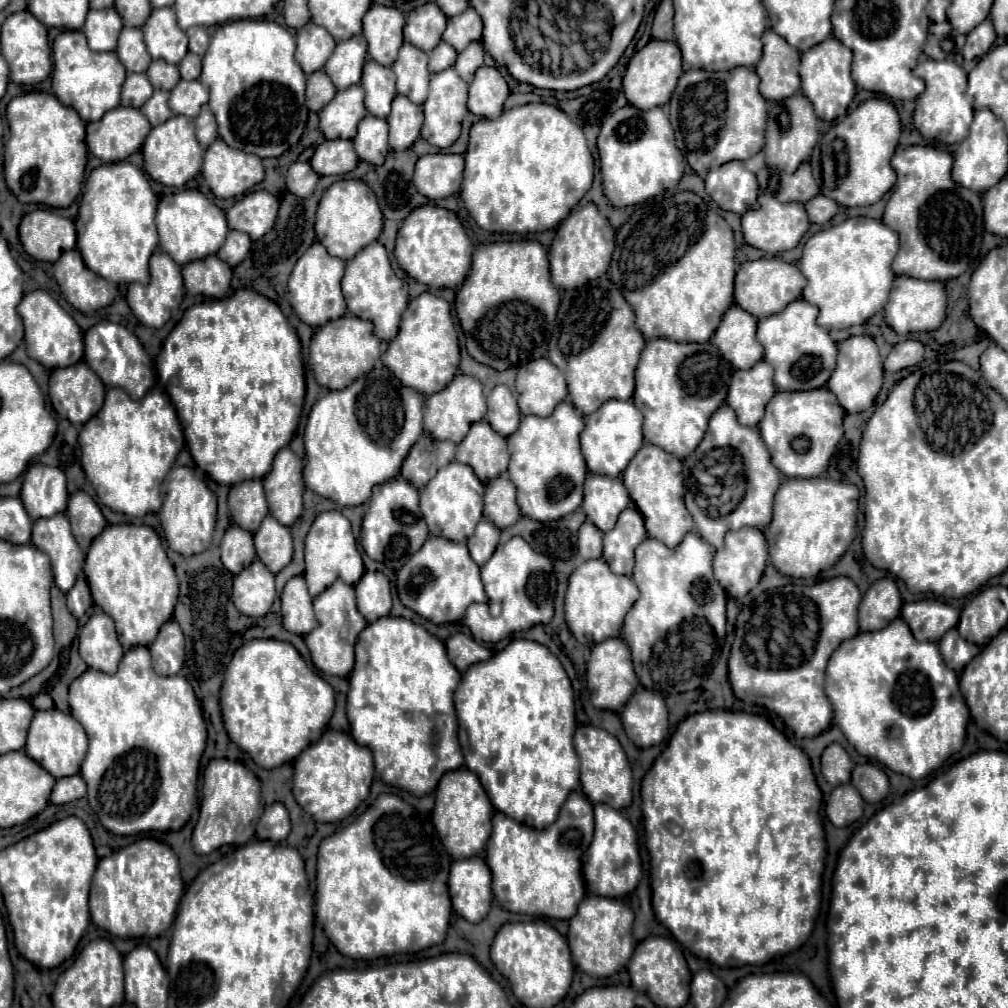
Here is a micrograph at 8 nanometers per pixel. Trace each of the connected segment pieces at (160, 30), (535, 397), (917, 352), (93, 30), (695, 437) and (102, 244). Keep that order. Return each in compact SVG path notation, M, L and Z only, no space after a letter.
M155 8L141 26L147 52L153 60L179 64L187 54L187 34L177 26L173 8Z
M547 358L531 360L525 368L519 368L515 390L521 414L549 416L567 398L565 376Z
M905 340L893 346L885 360L887 372L897 372L909 366L915 366L923 360L923 344L919 340Z
M115 8L105 10L89 10L85 26L81 32L87 36L89 48L95 52L109 52L117 48L117 36L123 28L121 16L117 16Z
M653 338L641 352L635 372L633 404L643 414L643 436L647 444L665 448L665 452L687 458L707 432L709 416L725 402L733 368L725 362L719 348L705 344L681 344L665 338Z
M121 161L115 164L103 164L95 168L85 180L79 202L79 213L75 218L77 234L76 248L81 252L87 268L93 268L99 276L115 284L131 284L131 282L149 282L149 256L157 248L157 230L155 230L155 210L157 196L149 188L147 176L133 166L131 162Z

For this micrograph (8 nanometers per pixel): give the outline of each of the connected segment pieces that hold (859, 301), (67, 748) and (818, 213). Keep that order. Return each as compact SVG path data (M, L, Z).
M849 218L813 234L803 248L799 268L807 278L803 298L819 308L817 324L829 330L849 328L877 314L885 306L895 280L891 262L897 248L897 232L873 218Z
M47 710L47 712L35 712L31 726L29 726L29 736L25 744L25 752L37 760L53 778L65 778L79 774L81 760L85 758L87 752L87 736L81 724L73 720L71 714L63 714L59 710Z
M817 194L813 200L809 200L805 204L807 216L809 216L809 220L813 224L825 224L825 222L829 222L835 216L837 208L839 208L837 202L827 198L827 196L823 196L823 194Z

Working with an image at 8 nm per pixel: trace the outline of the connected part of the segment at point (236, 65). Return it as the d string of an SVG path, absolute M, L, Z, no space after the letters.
M235 20L219 26L211 36L209 48L203 56L201 84L209 88L209 108L215 114L219 136L237 150L257 154L259 158L281 156L285 150L295 146L307 124L305 106L305 74L293 58L295 38L293 34L269 20Z

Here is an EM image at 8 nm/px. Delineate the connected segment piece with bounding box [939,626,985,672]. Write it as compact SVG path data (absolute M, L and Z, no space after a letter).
M957 626L951 628L941 640L939 640L939 650L941 650L941 656L943 660L947 662L949 668L961 672L963 666L966 666L985 646L977 646L973 642L967 642Z

